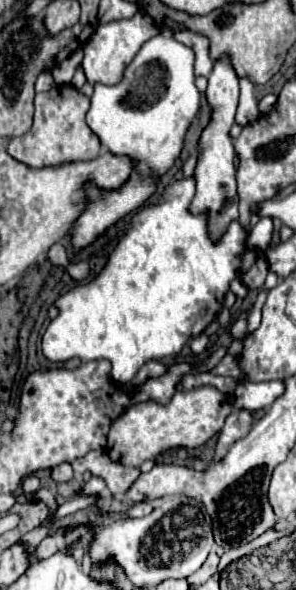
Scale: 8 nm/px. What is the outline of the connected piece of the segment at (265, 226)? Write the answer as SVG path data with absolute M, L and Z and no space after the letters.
M268 217L260 219L260 221L254 225L254 229L252 229L250 237L248 237L248 247L250 247L250 249L258 249L258 251L266 251L266 245L268 245L270 239L272 239L272 231L274 231L272 219L268 219Z

